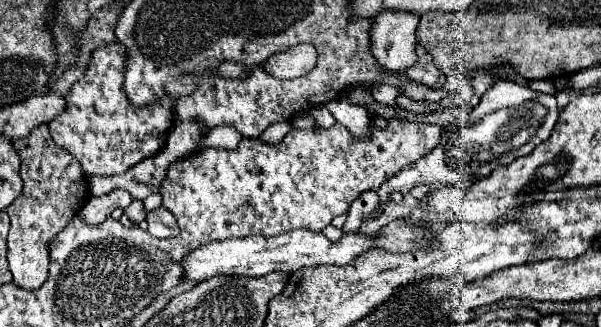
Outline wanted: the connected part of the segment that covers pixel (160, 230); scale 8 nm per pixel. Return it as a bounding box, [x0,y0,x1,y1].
[145,206,177,238]

